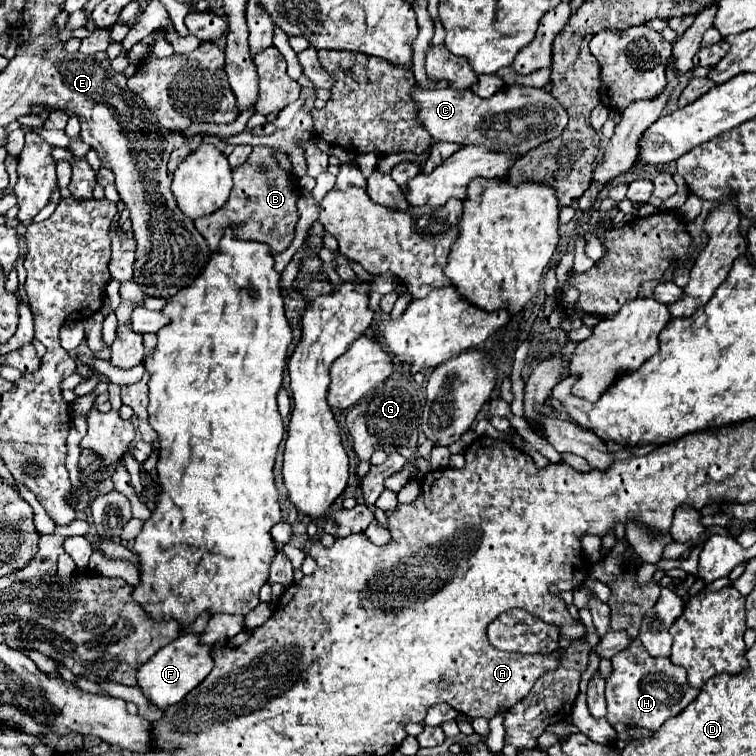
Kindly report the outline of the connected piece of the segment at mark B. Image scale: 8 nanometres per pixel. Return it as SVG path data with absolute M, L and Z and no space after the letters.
M254 146L250 158L242 166L234 168L234 188L228 204L216 210L216 214L200 218L200 222L194 224L206 238L212 254L218 250L218 242L224 236L224 230L232 226L238 240L264 242L270 248L270 254L276 256L284 252L294 240L296 224L300 218L296 208L298 196L300 196L298 182L294 180L292 174L288 174L278 166L274 150L268 150L264 146Z

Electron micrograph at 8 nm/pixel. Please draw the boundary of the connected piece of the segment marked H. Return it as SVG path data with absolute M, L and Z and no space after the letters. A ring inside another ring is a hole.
M640 640L632 642L626 650L612 658L614 672L606 680L606 704L608 722L622 722L632 728L658 730L668 718L680 714L696 696L698 688L692 688L686 680L686 670L672 664L670 658L648 656Z

